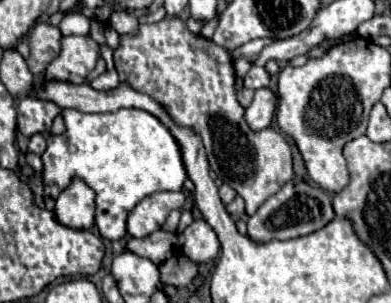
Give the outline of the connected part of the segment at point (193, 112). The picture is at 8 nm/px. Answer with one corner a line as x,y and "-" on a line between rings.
167,16
165,20
155,24
141,24
135,36
121,36
121,46
115,50
115,68
119,72
121,82
129,82
135,90
159,100
169,110
169,114
177,124
193,128
203,138
203,146
207,150
207,160
211,170
225,184
237,190
237,194
245,200
249,216
257,212
263,200
279,192
279,188
293,178
291,148
285,142
285,138
273,128
253,132
243,118
245,110
241,108
235,96
235,70
233,70
231,52
217,46
211,40
191,34
181,18

